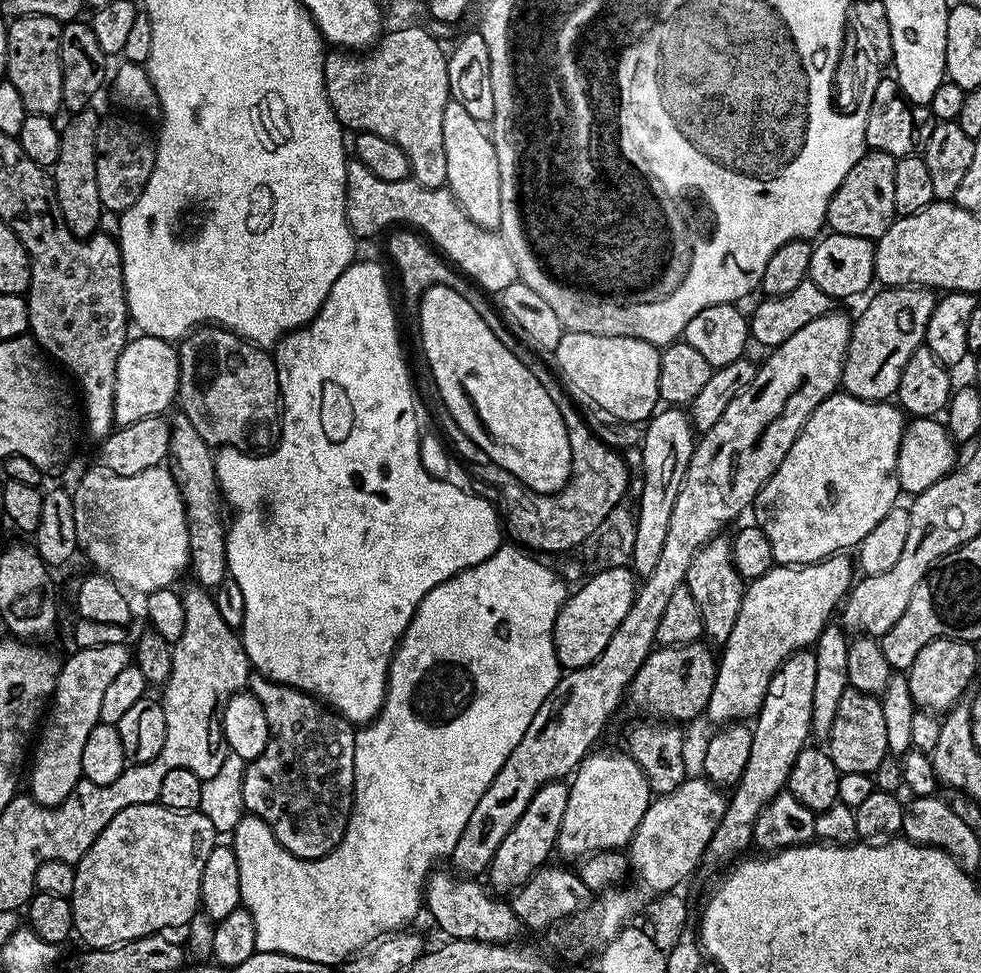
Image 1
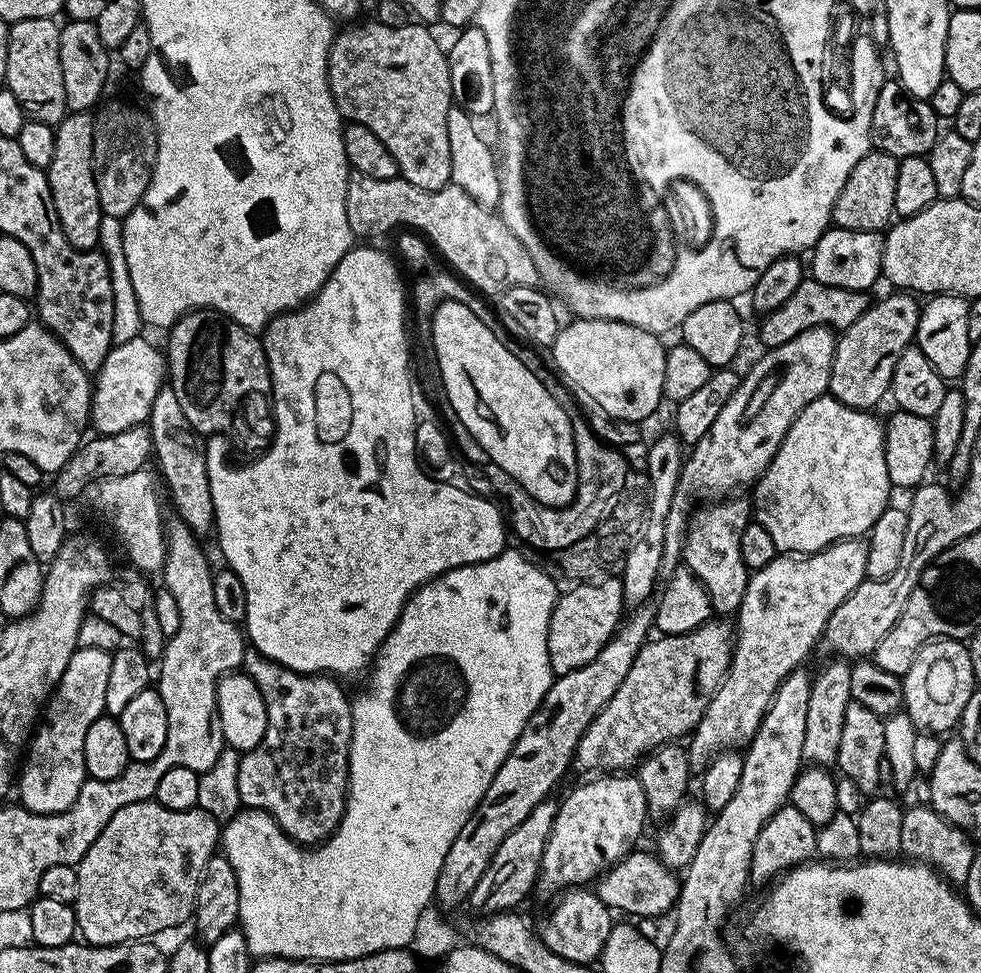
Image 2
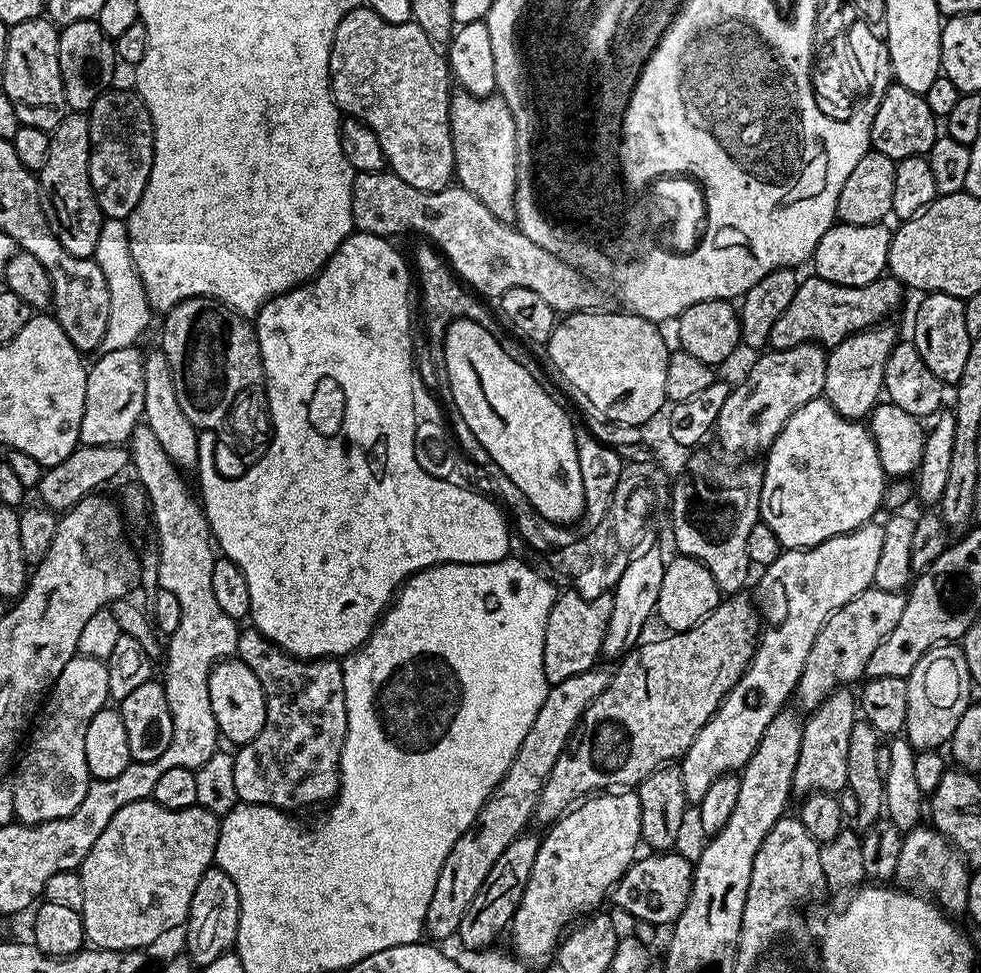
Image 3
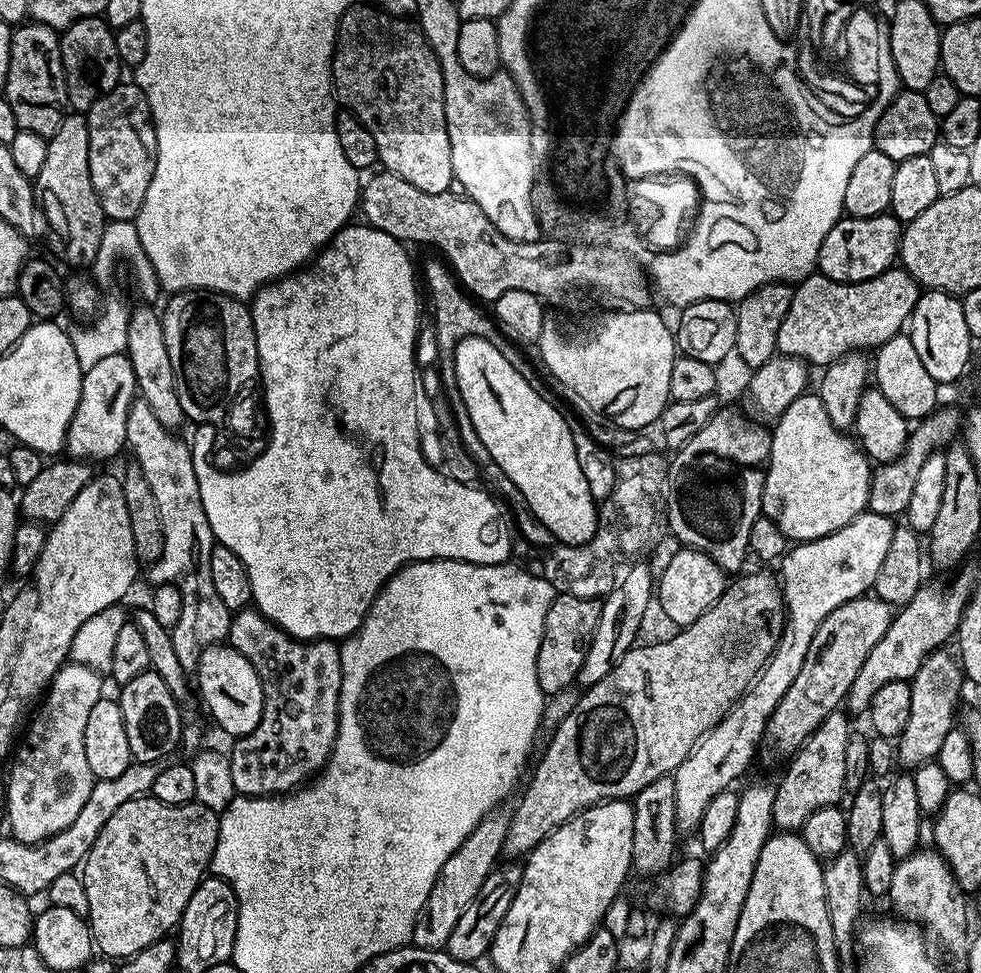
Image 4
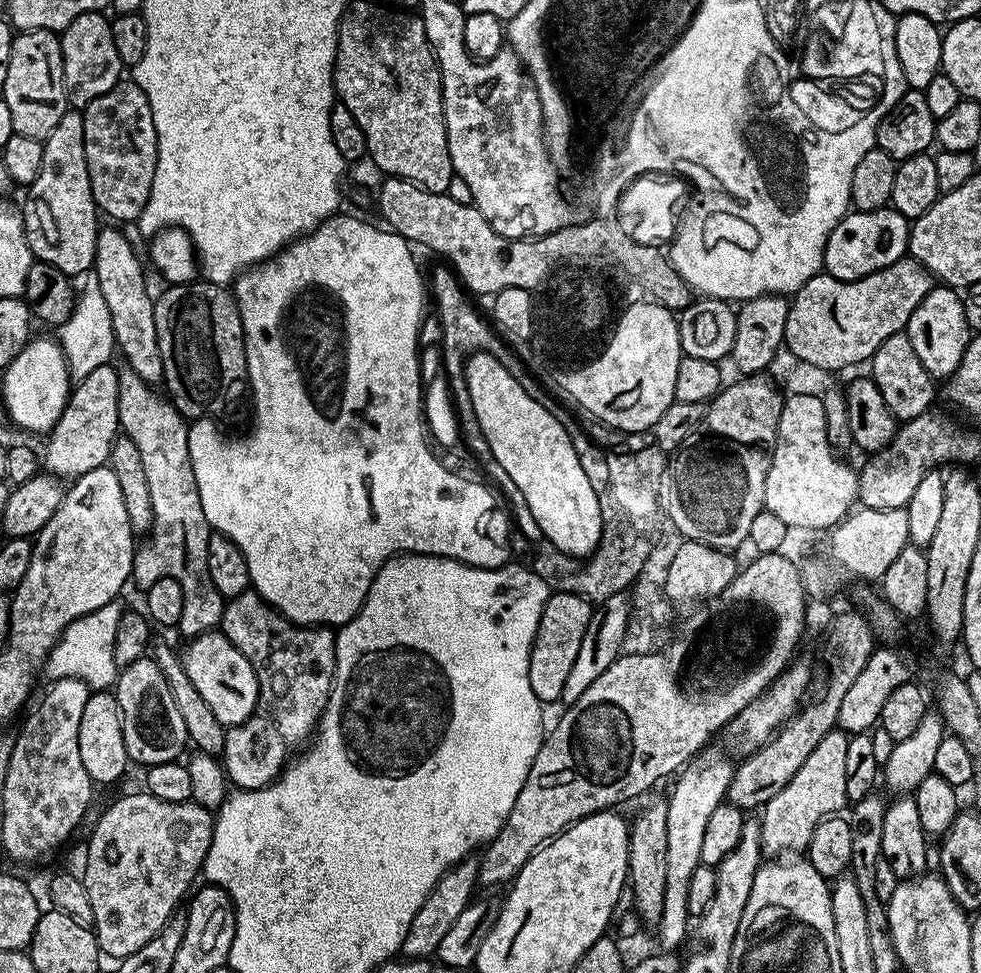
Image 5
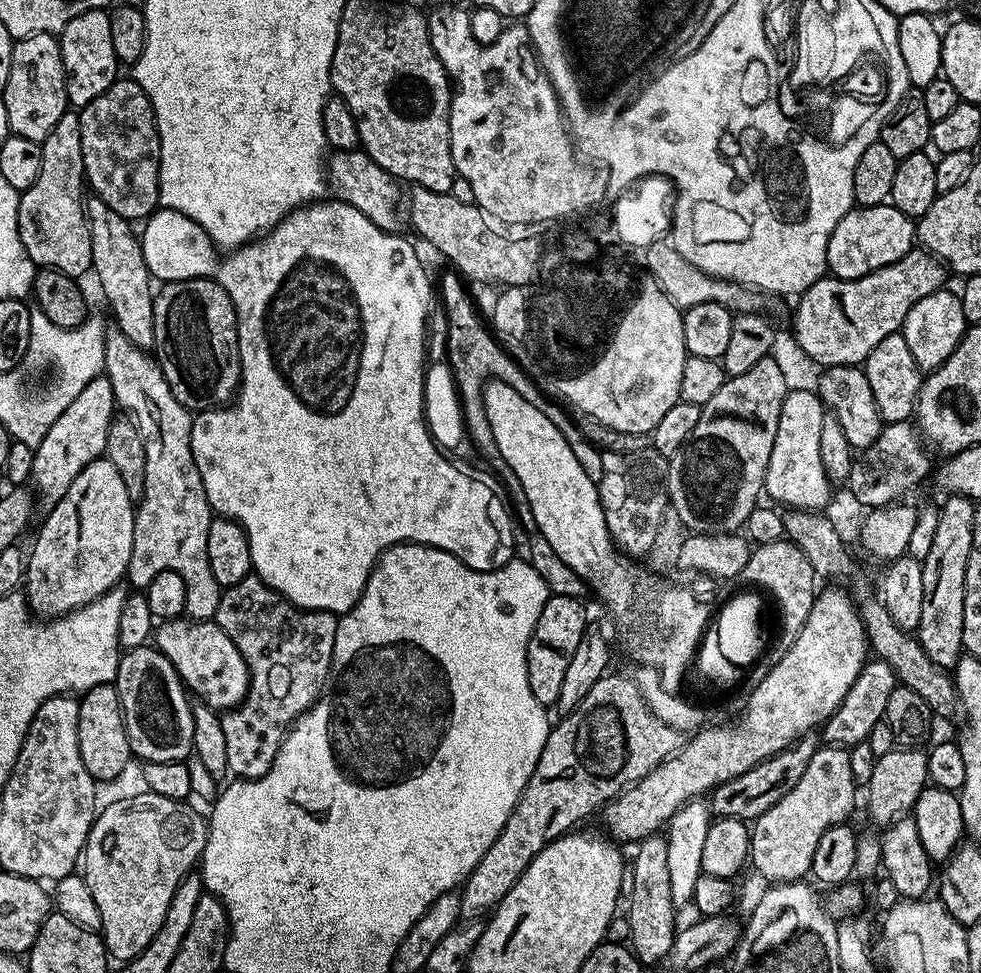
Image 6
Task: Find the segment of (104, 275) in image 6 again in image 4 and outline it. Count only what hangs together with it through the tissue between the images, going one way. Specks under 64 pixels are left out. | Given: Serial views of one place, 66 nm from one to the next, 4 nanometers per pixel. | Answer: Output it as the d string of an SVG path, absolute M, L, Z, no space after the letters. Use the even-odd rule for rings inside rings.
M152 308L131 309L126 330L126 355L130 358L130 366L134 366L134 378L139 399L154 410L158 422L173 430L180 430L186 424L182 410L182 402L178 402L178 386L174 386L174 366L170 362L170 354L166 354L166 334L162 334L161 313Z

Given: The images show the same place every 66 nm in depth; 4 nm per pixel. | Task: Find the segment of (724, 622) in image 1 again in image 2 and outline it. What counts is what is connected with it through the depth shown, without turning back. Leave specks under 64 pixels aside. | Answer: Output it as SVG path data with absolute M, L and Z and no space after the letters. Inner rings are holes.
M725 498L697 507L691 513L688 534L684 538L683 567L689 568L700 579L712 603L713 613L720 618L731 617L740 611L750 575L750 569L742 562L740 545L742 530L746 530L750 523L750 504L736 499Z

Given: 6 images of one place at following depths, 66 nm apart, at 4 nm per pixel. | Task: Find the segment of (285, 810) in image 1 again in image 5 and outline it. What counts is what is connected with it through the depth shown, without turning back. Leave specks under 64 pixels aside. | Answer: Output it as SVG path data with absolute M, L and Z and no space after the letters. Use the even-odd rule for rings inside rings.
M254 590L231 597L225 603L218 628L244 655L246 662L250 662L258 678L256 713L245 724L238 724L224 733L223 769L227 773L227 779L237 789L265 788L284 771L293 753L303 749L309 743L313 733L317 731L332 693L336 669L336 632L328 626L295 624L275 608L271 608Z

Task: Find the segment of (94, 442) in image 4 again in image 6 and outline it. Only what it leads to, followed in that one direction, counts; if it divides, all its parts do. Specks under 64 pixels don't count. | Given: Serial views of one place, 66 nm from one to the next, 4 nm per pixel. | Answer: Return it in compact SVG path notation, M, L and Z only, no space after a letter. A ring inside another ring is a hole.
M101 374L79 392L78 398L74 398L74 402L62 410L58 422L46 430L46 438L42 438L42 442L34 449L34 470L30 481L38 497L41 513L49 512L64 497L66 490L70 490L70 482L74 482L74 478L78 478L78 474L82 474L90 462L105 455L107 430L110 429L117 408L116 395L108 377Z

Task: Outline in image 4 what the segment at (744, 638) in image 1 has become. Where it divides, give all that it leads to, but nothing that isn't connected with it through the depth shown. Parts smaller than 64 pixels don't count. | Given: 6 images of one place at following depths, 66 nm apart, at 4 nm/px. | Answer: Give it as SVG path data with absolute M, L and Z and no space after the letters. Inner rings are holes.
M865 510L846 526L834 530L834 534L797 543L784 553L778 564L778 579L786 605L786 623L780 641L768 664L760 671L759 678L744 691L744 697L700 737L691 754L676 767L674 806L677 829L699 829L706 806L714 802L718 793L729 791L732 783L751 766L752 759L757 759L766 726L778 702L782 702L782 694L786 694L790 682L798 678L798 670L802 670L802 661L806 659L806 650L810 650L818 626L822 626L830 610L838 610L842 602L865 595L875 585L878 569L890 550L896 527L893 517Z

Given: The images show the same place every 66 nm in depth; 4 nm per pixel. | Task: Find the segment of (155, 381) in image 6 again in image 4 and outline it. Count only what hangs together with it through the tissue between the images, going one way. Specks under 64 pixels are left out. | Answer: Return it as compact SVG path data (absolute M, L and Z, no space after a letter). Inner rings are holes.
M137 398L126 418L127 447L132 448L134 461L150 484L161 515L165 545L162 556L154 561L146 574L153 585L173 584L182 594L182 618L178 626L170 629L178 662L185 670L195 670L202 650L227 641L232 625L233 609L222 602L218 589L210 578L210 554L214 537L210 522L206 522L206 510L202 510L202 494L198 494L198 478L194 474L192 449L179 440L171 428L162 426L158 417L146 402Z

